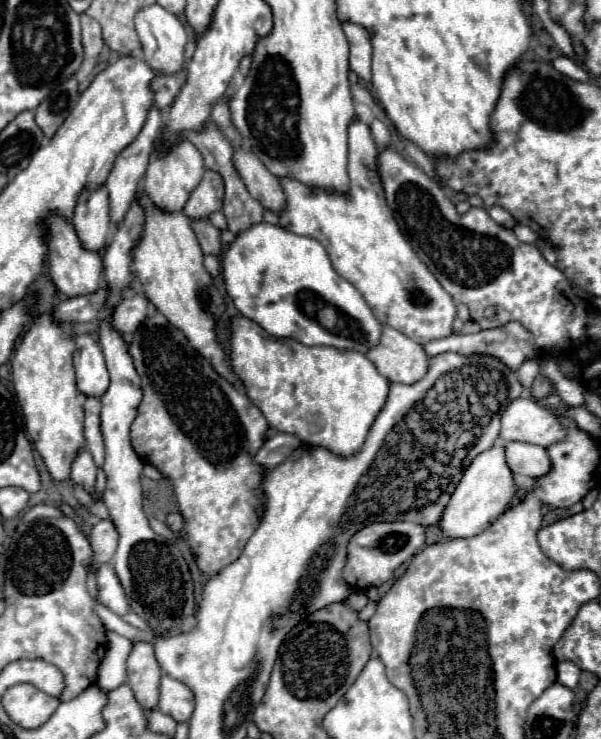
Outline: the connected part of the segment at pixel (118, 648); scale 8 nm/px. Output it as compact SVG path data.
M108 633L108 649L106 657L102 659L102 665L98 669L98 681L96 685L104 691L116 689L118 685L126 683L126 659L132 649L132 641L126 637L120 637L118 633Z

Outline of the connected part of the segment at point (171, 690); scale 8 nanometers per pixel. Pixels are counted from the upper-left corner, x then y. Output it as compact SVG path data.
M164 675L162 677L162 685L160 685L158 709L162 713L170 715L178 723L188 721L192 711L194 711L194 695L184 683Z

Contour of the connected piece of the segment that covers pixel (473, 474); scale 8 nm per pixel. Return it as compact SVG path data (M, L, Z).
M494 445L492 449L480 453L464 471L462 481L454 489L446 509L442 511L442 521L438 527L446 539L466 539L488 529L508 507L514 497L516 485L512 481L512 471L504 461L504 447Z

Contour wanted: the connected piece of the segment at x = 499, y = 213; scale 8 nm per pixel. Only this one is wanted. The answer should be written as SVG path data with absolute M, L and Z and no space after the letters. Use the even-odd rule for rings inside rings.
M498 205L490 207L488 213L490 213L490 217L492 217L498 225L502 225L502 227L506 227L506 229L512 229L512 227L516 225L514 217L510 217L510 213L506 213L506 209L502 209L502 207L498 207Z

